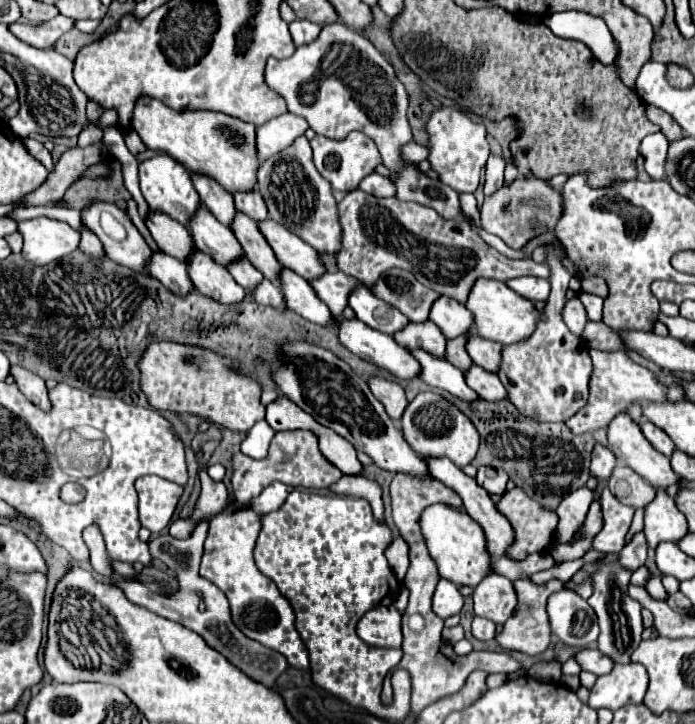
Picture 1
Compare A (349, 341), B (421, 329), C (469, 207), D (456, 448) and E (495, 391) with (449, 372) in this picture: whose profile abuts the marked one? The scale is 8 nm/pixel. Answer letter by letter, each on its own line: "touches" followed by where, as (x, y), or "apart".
A: touches (418, 363)
B: touches (428, 352)
C: apart
D: touches (437, 391)
E: touches (468, 385)

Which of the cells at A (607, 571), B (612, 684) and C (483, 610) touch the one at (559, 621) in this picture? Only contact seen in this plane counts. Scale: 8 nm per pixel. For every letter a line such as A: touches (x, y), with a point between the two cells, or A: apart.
A: touches (597, 620)
B: apart
C: apart

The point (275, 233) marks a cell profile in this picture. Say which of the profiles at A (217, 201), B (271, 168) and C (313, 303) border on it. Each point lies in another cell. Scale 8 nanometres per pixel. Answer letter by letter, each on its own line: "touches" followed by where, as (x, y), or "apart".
A: apart
B: touches (295, 234)
C: touches (295, 273)

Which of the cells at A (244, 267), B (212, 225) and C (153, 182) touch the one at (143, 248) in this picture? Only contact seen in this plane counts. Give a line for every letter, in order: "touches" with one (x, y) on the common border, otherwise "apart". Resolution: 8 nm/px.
A: apart
B: apart
C: apart

